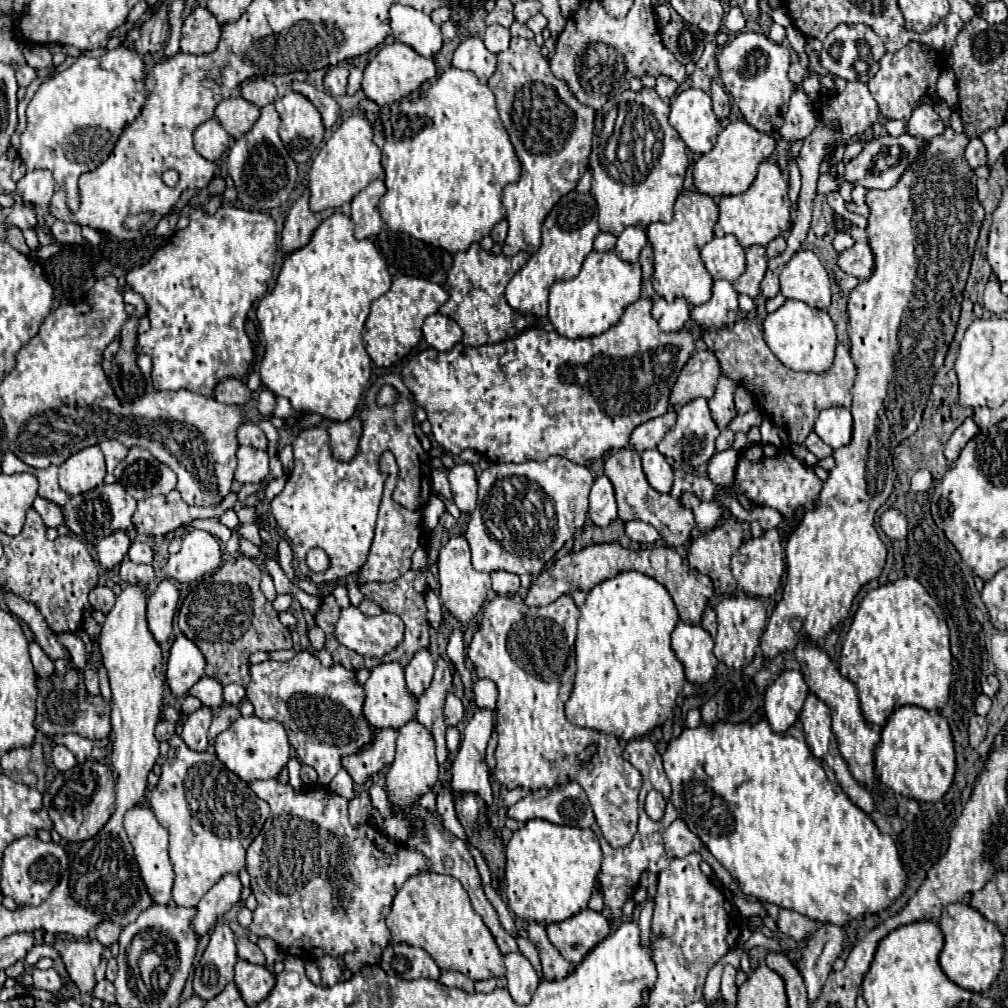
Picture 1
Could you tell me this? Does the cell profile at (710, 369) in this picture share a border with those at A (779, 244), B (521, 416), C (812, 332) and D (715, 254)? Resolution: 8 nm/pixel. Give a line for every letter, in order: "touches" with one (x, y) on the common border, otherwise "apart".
A: apart
B: touches (679, 374)
C: apart
D: apart

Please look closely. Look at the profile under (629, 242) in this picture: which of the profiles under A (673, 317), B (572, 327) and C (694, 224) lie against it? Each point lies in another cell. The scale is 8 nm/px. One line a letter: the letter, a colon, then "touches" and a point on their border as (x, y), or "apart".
A: apart
B: touches (623, 259)
C: touches (646, 237)

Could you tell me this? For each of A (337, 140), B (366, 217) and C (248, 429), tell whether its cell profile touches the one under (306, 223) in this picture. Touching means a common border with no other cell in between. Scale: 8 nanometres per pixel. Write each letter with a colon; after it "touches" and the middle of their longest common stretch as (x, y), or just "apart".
A: touches (309, 200)
B: apart
C: apart

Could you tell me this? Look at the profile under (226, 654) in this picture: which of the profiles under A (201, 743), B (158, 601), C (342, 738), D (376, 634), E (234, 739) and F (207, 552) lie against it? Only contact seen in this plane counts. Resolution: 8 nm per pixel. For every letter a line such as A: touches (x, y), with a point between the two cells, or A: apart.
A: apart
B: touches (175, 618)
C: touches (250, 676)
D: apart
E: apart
F: touches (208, 573)

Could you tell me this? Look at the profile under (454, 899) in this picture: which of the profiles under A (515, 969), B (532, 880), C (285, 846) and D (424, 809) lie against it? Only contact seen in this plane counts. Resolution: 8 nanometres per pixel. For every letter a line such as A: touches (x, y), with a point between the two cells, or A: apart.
A: touches (504, 965)
B: apart
C: touches (394, 898)
D: touches (472, 907)

